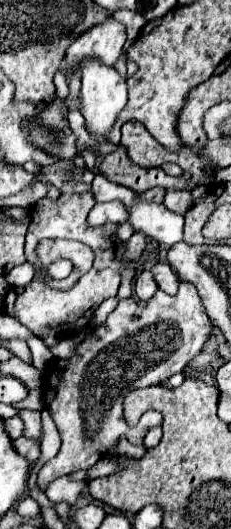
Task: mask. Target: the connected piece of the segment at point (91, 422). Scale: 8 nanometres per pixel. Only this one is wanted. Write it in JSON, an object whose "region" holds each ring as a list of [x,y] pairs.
{"region":[[[181,281],[175,296],[157,290],[145,306],[133,298],[121,300],[109,318],[93,328],[93,336],[75,348],[71,358],[53,358],[43,372],[43,400],[61,436],[61,448],[53,460],[39,468],[37,486],[45,490],[59,476],[87,470],[87,464],[101,460],[119,438],[143,444],[145,434],[163,424],[163,416],[157,410],[147,410],[137,426],[129,426],[123,418],[123,398],[135,388],[165,382],[181,372],[201,352],[209,336],[211,320],[205,316],[197,288]]]}

